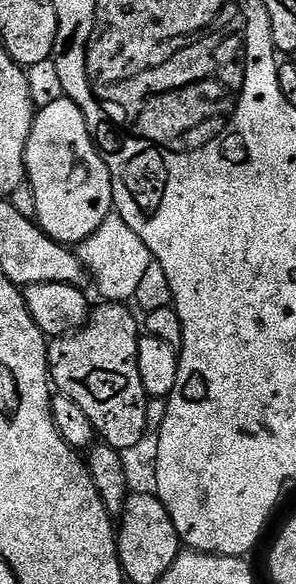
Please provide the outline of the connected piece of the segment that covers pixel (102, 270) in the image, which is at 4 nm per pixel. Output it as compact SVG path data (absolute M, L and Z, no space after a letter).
M111 213L87 237L83 242L76 244L75 252L82 265L84 265L88 278L93 278L93 283L97 286L97 291L102 296L102 300L111 303L128 304L128 299L133 299L137 295L137 290L145 283L145 278L149 275L149 266L154 266L153 254L139 241L139 233L123 221L123 217L116 213Z

